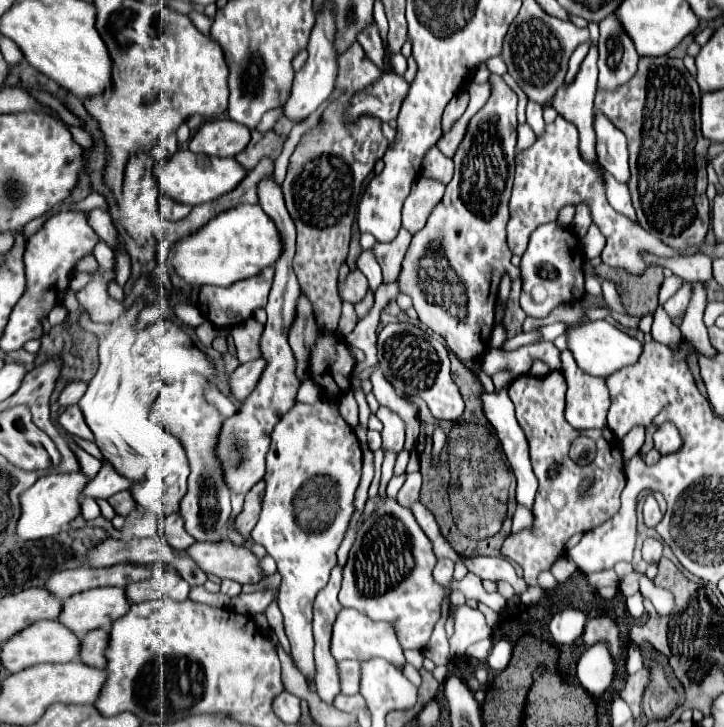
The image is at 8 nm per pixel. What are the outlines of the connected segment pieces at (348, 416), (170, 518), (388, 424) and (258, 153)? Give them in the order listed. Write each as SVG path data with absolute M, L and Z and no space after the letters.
M351 391L341 397L339 413L341 413L341 417L343 417L345 421L349 421L351 427L357 427L357 423L359 423L359 421L357 421L357 401L355 401L355 397L353 397Z
M171 513L167 515L165 519L165 525L163 525L163 537L165 541L175 549L175 551L185 551L189 549L189 545L193 545L193 537L185 531L183 527L183 517L179 513Z
M379 407L377 417L379 417L379 421L383 423L383 431L381 431L383 445L381 445L381 449L383 449L383 451L397 451L397 449L403 449L405 425L403 425L403 421L399 419L399 415L391 413L391 411L385 409L385 407Z
M273 129L267 131L267 133L261 133L261 131L251 131L251 143L235 157L241 165L245 165L247 171L255 169L257 163L265 157L269 159L277 159L283 151L283 145L285 145L285 137L277 135Z

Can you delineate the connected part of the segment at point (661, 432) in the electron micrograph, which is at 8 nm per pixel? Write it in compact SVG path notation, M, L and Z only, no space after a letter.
M665 423L661 425L655 435L655 449L661 453L661 455L667 455L667 453L673 453L681 447L681 437L677 433L677 427L673 423Z

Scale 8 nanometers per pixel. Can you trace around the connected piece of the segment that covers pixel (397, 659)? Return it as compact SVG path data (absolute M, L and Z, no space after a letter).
M343 609L333 625L333 637L331 637L331 653L337 661L343 659L355 659L355 661L369 661L373 657L381 657L389 663L393 663L397 669L405 667L405 655L403 647L397 639L397 631L393 623L385 621L371 621L369 617L361 615L355 609Z

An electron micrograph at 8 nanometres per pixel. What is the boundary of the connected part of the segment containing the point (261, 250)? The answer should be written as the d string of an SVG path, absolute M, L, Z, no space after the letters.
M239 205L233 207L221 215L217 215L209 225L199 229L197 233L181 239L169 253L169 263L177 271L179 277L183 277L191 285L233 285L235 281L249 279L259 275L265 267L273 267L275 261L283 253L283 237L273 223L273 219L259 207L259 205Z

